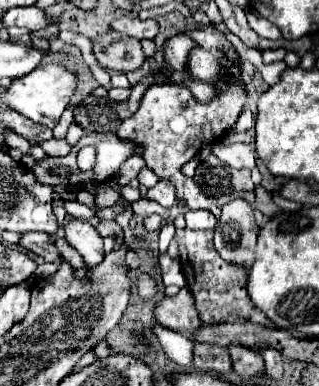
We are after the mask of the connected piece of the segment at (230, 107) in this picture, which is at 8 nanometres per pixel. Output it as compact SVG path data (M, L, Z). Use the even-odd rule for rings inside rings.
M169 83L151 85L143 95L137 113L125 119L117 129L119 137L133 139L139 147L145 149L143 159L147 167L153 169L161 179L171 181L177 189L177 197L185 199L189 209L207 209L215 217L221 215L221 209L225 203L235 198L244 198L249 203L255 200L254 191L227 193L225 197L203 195L195 185L195 181L181 173L181 167L189 159L199 155L199 149L203 143L215 143L223 133L227 133L227 129L235 123L235 119L239 117L241 109L247 103L247 93L241 91L241 87L223 87L223 89L217 87L217 91L219 95L217 99L213 99L213 103L201 105L181 85L169 85Z

